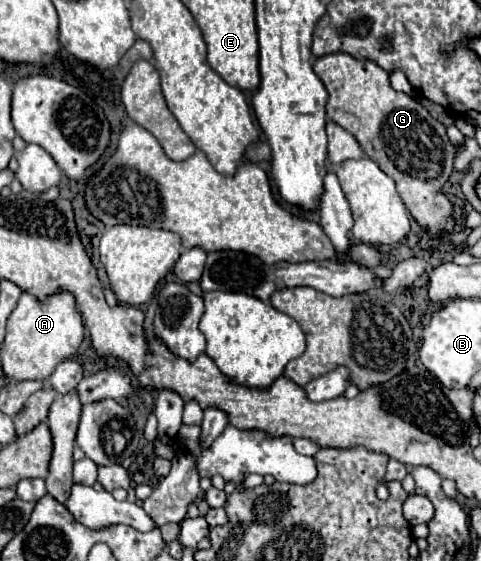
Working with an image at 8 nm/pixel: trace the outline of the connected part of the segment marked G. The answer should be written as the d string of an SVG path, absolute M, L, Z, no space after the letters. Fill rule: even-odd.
M345 52L327 54L315 60L315 74L329 92L327 116L353 134L363 152L395 180L397 192L417 220L431 236L453 228L453 206L441 194L441 186L453 172L457 146L447 138L445 126L437 122L411 96L397 92L389 84L389 74L371 60L357 60Z

